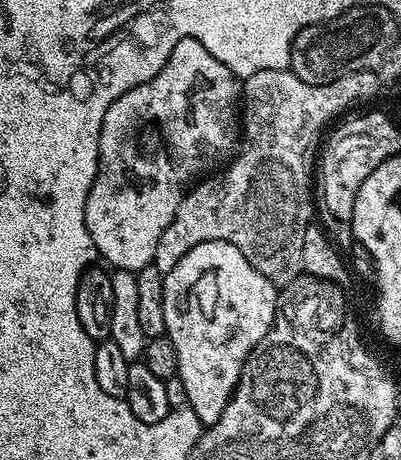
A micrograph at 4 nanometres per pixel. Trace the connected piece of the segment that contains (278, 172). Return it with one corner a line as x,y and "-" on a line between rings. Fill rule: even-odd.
264,69
260,73
252,73
245,76
244,82
240,87
240,123
244,128
244,138
240,143
240,150
235,154
232,162
221,173
215,173
205,181
199,182
197,185
187,191
185,197
180,201
180,209
176,209
176,217
172,221
172,225
168,225
168,229
164,229
164,237
160,237
160,245
156,245
156,253
154,254
153,266
160,272
167,272
172,269
172,265
176,265
176,261
180,261
180,257
184,257
184,253
188,253
188,249
192,249
196,245
200,245
204,241
224,241
236,245
236,249
240,249
240,253
244,253
244,257
248,257
248,261
255,267
260,274
268,277
268,281
273,283
275,288
290,287
294,282
294,278
303,274
302,258
304,257
304,229
312,226
312,220
316,215
316,164
320,159
320,148
323,146
322,130
326,127
326,122
333,115
338,115
345,109
349,103
354,103
357,99
370,99
377,93
380,88
380,80
374,71
357,71
356,73
348,73
344,77
340,77
331,83
324,85
308,85
308,81
300,81
300,77
296,77
293,71
287,69

